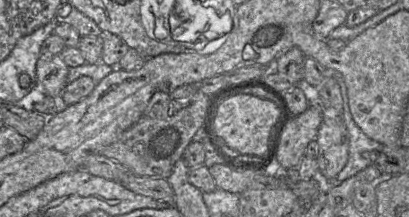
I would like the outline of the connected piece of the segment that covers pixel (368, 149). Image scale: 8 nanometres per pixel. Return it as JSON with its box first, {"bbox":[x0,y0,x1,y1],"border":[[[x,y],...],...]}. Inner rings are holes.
{"bbox":[334,71,383,183],"border":[[[334,71],[334,78],[341,92],[343,99],[342,118],[349,136],[348,160],[344,168],[335,178],[336,183],[343,182],[358,172],[372,165],[375,160],[375,153],[382,151],[383,145],[369,138],[355,123],[348,103],[348,95],[345,81],[340,73]]]}

